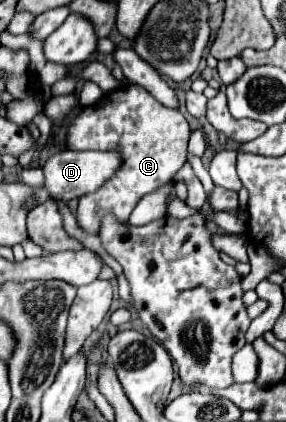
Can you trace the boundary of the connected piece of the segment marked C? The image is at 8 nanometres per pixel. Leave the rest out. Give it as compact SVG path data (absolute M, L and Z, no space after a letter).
M122 86L104 94L96 104L84 106L68 128L70 150L116 150L124 154L122 168L98 192L86 194L78 202L78 226L92 234L100 234L102 214L114 214L118 222L128 222L130 212L142 196L170 184L176 172L186 164L190 126L186 118L162 106L142 86Z

